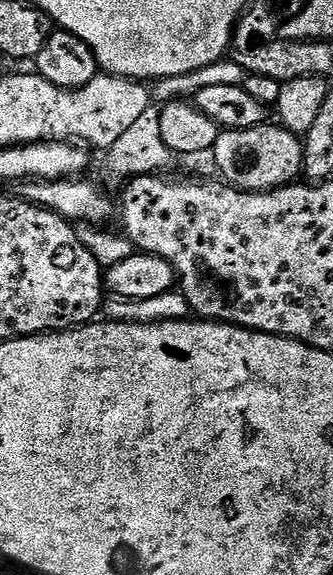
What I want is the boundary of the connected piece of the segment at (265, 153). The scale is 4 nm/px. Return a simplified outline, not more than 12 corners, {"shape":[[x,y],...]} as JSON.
{"shape":[[284,125],[218,132],[211,157],[246,191],[292,185],[305,146]]}

